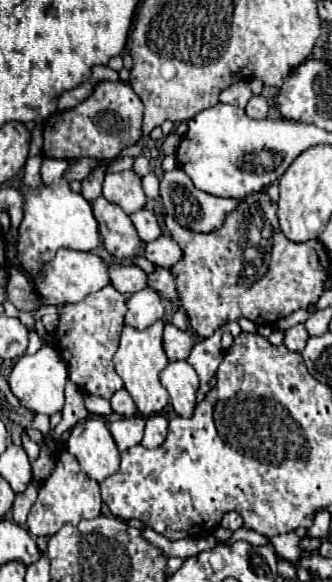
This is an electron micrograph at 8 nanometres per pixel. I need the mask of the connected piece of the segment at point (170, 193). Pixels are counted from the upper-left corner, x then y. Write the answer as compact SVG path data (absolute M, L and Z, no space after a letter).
M175 168L171 172L165 172L163 180L161 180L161 200L165 206L165 212L183 228L191 230L191 232L213 232L217 228L223 226L225 218L229 216L229 212L233 212L239 206L237 198L217 198L213 194L201 192L193 186L193 182L189 180L189 176L185 176L185 172L181 172L181 168Z

